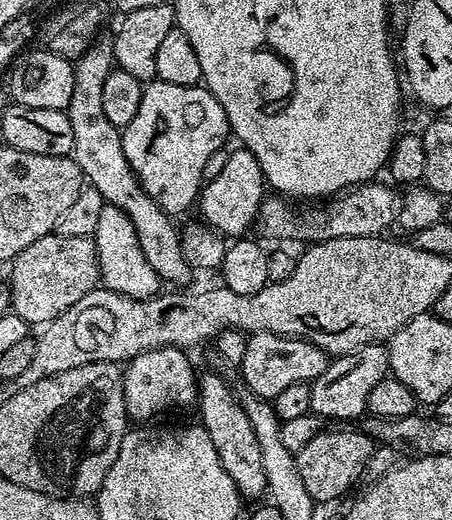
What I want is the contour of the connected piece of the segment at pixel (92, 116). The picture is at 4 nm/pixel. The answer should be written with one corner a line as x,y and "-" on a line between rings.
104,38
98,39
75,61
75,91
71,93
71,102
67,109
71,130
75,130
72,158
79,166
88,187
99,190
106,205
127,214
131,226
135,226
139,250
143,250
143,258
151,262
151,270
155,270
155,274
166,285
185,286
195,276
195,272
181,252
178,225
173,225
169,221
172,220
170,213
157,205
141,188
139,178
127,162
127,154
123,154
122,129
111,126
111,122
103,114
103,82
114,67
112,43

